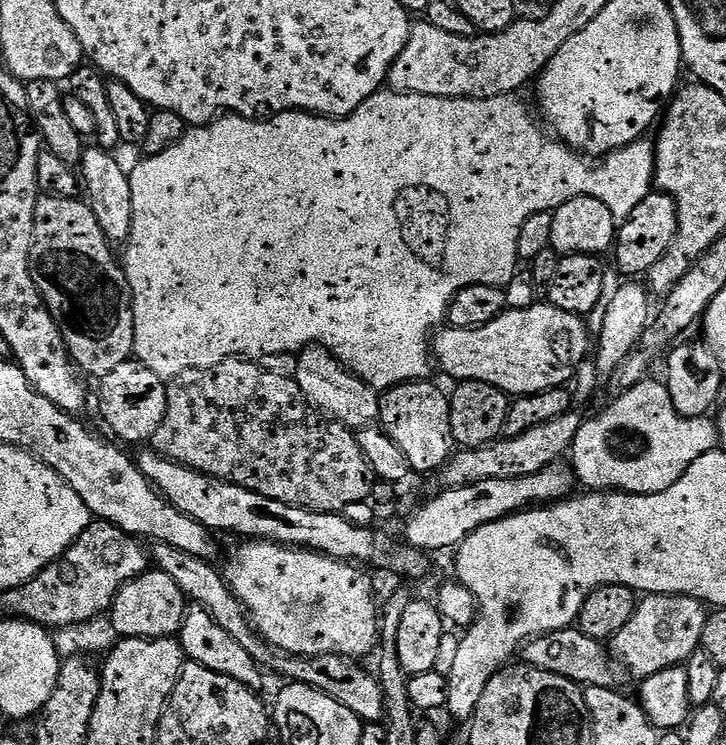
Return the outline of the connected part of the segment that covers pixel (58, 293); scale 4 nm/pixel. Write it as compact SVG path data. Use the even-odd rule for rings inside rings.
M41 195L36 202L34 210L34 234L32 235L32 253L28 255L30 262L30 274L34 278L34 286L38 286L38 294L44 299L44 305L50 310L58 330L68 347L68 354L72 358L72 363L76 365L81 373L89 372L93 378L99 378L110 374L117 366L122 366L122 362L133 359L134 356L134 310L132 309L132 291L128 285L128 279L124 273L121 261L114 253L113 245L109 244L106 234L102 234L102 226L98 226L98 218L90 210L90 206L83 199L71 196L46 196Z

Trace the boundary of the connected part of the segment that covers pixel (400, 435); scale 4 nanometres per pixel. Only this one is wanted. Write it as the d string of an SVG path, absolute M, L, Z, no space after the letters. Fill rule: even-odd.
M413 382L410 384L395 384L387 389L380 398L380 418L379 427L384 429L394 442L398 442L398 447L402 449L402 454L406 454L406 462L410 462L413 473L432 472L435 473L448 461L449 456L454 451L454 441L450 430L450 396L447 391L443 392L438 385L433 382Z

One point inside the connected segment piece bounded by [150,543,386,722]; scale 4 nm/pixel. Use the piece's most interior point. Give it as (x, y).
(338, 677)

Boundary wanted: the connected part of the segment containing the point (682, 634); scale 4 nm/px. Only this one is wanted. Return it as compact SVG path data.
M645 595L637 603L630 622L612 637L611 655L636 678L653 676L664 668L679 668L700 648L702 626L706 626L708 613L709 609L693 596Z

